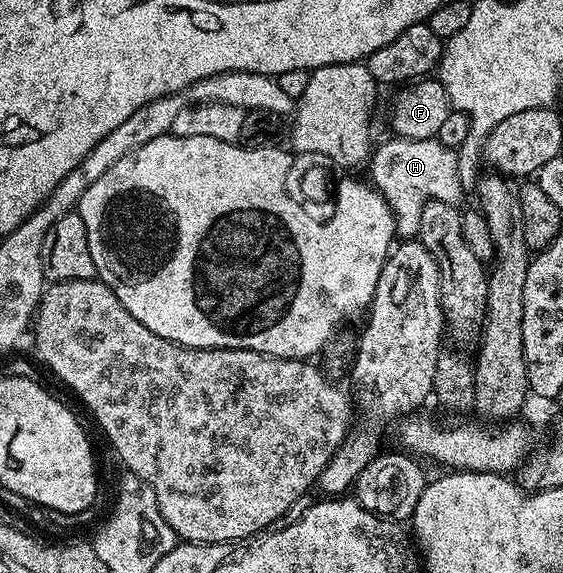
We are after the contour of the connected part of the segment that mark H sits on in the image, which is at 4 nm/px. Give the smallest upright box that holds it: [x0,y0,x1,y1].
[368,137,464,240]

